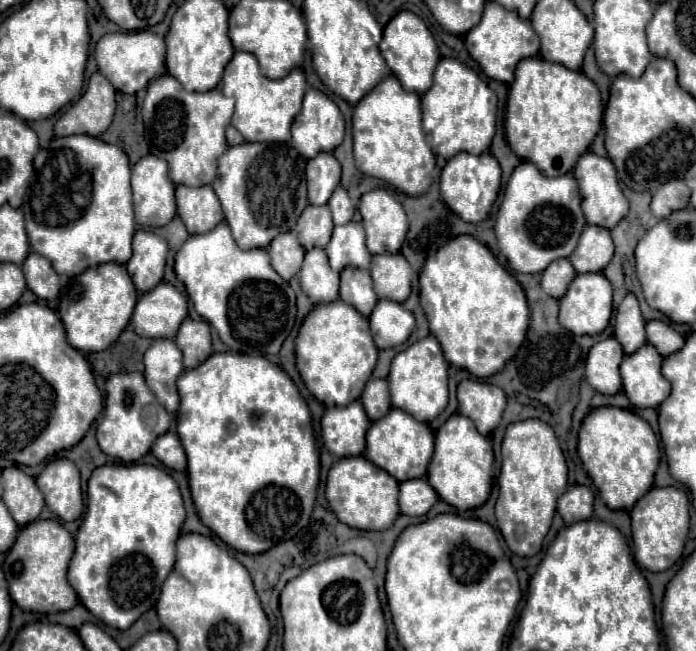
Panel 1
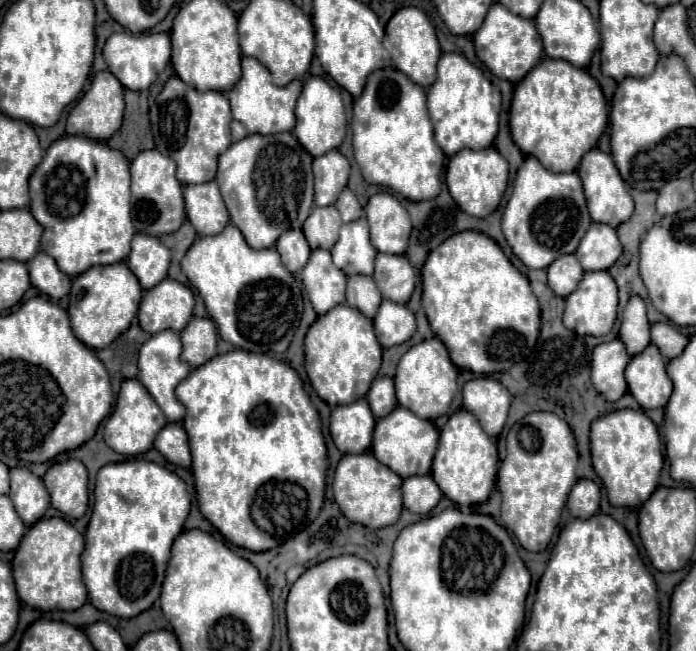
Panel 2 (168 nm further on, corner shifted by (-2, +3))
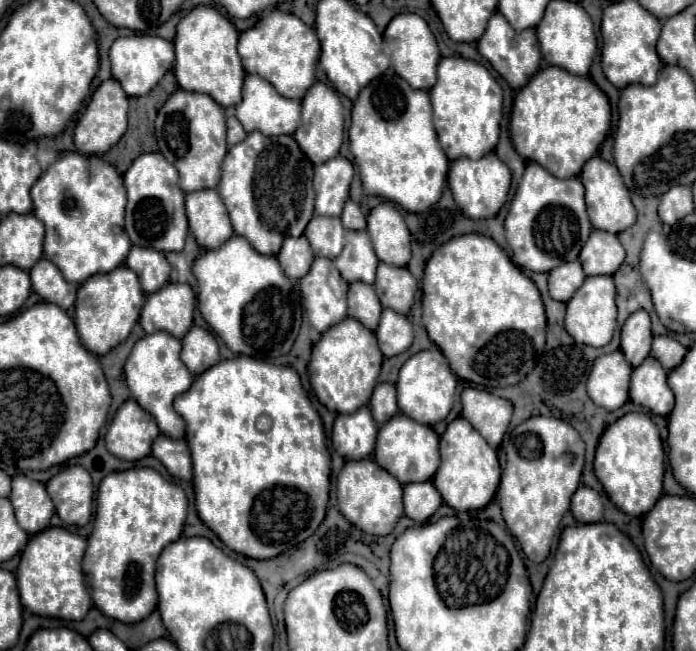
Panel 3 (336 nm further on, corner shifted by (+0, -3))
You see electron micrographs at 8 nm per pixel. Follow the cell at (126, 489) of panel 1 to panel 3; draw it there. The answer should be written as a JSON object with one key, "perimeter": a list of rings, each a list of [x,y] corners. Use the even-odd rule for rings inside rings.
{"perimeter":[[[151,467],[115,471],[103,477],[97,491],[93,531],[83,557],[87,591],[103,615],[123,623],[137,623],[157,607],[155,561],[165,545],[181,537],[185,517],[185,491]]]}

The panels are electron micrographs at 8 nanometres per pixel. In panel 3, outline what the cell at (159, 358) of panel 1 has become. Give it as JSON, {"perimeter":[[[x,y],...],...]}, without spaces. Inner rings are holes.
{"perimeter":[[[151,333],[145,335],[143,339],[139,339],[125,363],[125,375],[127,375],[127,385],[131,389],[133,399],[155,417],[159,429],[163,435],[167,437],[183,437],[185,435],[185,423],[179,417],[179,413],[175,413],[173,409],[173,399],[181,393],[185,393],[191,383],[193,383],[193,375],[189,373],[189,369],[183,365],[183,361],[179,359],[181,353],[181,341],[171,337],[169,333]]]}

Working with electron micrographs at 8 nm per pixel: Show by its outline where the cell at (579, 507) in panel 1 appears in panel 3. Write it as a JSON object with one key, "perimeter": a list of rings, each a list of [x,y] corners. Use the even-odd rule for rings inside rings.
{"perimeter":[[[581,485],[573,497],[571,497],[571,513],[577,521],[581,523],[595,523],[601,521],[603,517],[603,503],[601,503],[601,495],[591,489]]]}

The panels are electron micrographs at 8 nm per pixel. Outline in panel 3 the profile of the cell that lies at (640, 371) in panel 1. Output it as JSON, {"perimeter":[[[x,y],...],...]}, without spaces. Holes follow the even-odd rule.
{"perimeter":[[[647,357],[643,365],[635,367],[631,373],[631,401],[649,409],[655,415],[669,415],[675,403],[675,397],[667,385],[667,371]]]}

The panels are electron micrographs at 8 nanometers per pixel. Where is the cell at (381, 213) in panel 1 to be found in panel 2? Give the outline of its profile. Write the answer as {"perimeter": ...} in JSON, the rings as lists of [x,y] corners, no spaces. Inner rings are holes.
{"perimeter":[[[377,193],[369,199],[365,215],[371,227],[371,243],[381,253],[405,253],[411,219],[401,201],[391,193]]]}

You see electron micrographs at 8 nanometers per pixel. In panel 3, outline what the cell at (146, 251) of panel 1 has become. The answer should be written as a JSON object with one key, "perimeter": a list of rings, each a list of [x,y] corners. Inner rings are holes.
{"perimeter":[[[131,247],[127,257],[127,267],[139,273],[139,281],[145,293],[159,291],[169,281],[171,265],[163,253],[155,253],[155,249],[139,249]]]}

